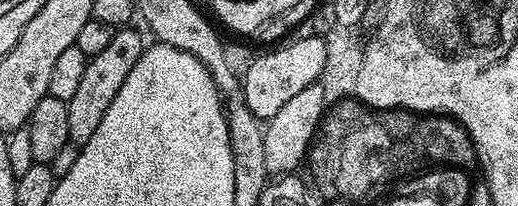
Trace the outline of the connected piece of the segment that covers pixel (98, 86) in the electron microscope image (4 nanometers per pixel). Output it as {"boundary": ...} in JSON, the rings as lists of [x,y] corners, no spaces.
{"boundary":[[[117,30],[113,34],[110,45],[106,45],[106,49],[102,49],[102,53],[89,58],[86,74],[82,76],[74,97],[70,97],[66,101],[70,113],[71,142],[82,145],[86,141],[90,141],[90,136],[94,134],[94,129],[98,129],[98,124],[106,114],[106,109],[110,109],[114,97],[118,97],[118,89],[122,89],[122,81],[126,81],[130,69],[134,69],[134,65],[138,65],[138,57],[142,57],[146,40],[138,32],[132,30]]]}

